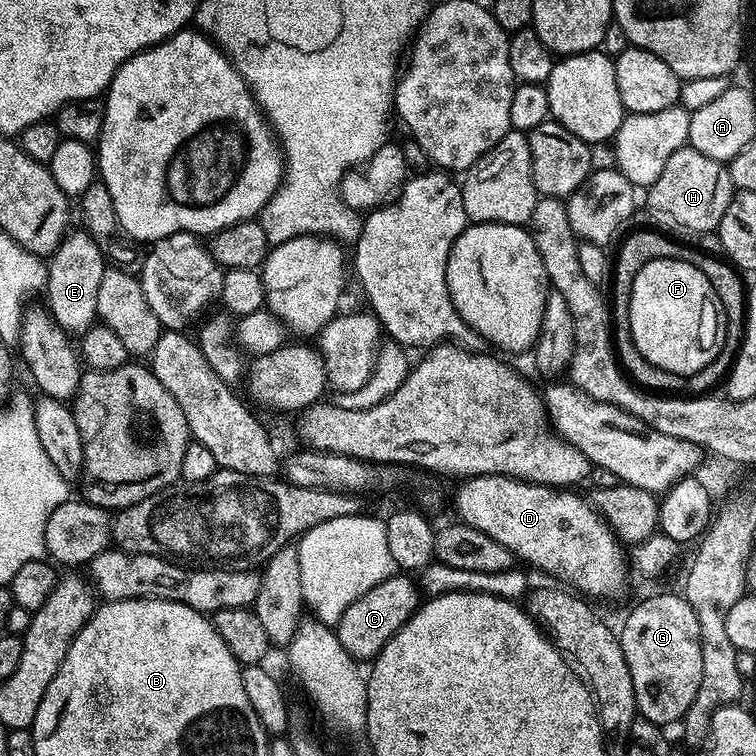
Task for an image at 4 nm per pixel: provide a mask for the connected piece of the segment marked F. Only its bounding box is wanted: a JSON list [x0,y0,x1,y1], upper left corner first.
[629,258,722,378]

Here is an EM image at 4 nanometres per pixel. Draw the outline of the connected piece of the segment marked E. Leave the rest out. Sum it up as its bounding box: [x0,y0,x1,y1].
[46,230,106,334]

